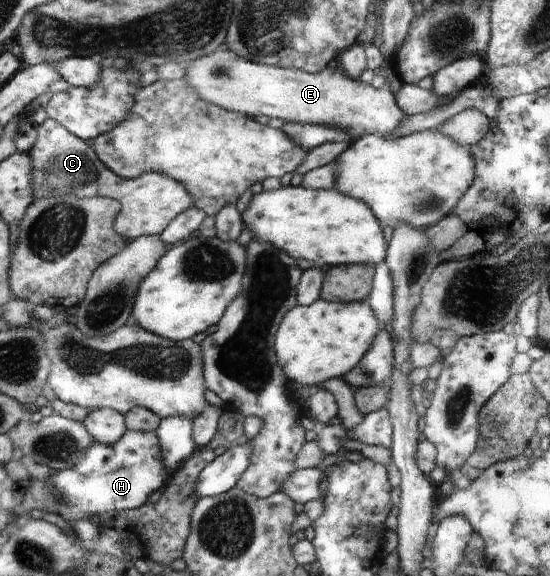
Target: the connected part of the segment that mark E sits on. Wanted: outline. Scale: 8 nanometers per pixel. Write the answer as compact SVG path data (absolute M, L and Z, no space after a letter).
M218 50L189 62L185 78L202 100L217 108L240 112L253 119L264 114L280 118L284 123L332 126L346 130L353 141L365 134L392 137L406 118L388 86L375 88L360 79L349 78L341 69L326 67L317 73L308 73L300 69L260 66L234 52Z

